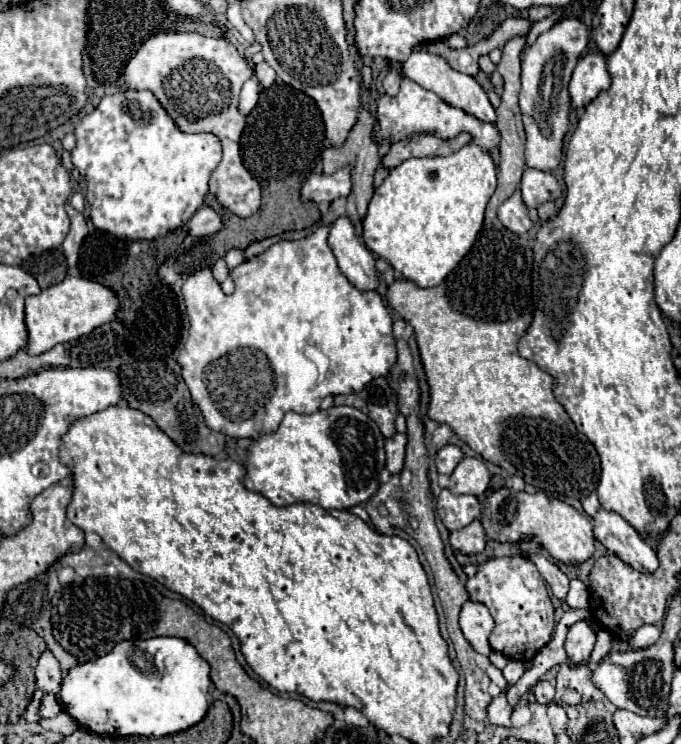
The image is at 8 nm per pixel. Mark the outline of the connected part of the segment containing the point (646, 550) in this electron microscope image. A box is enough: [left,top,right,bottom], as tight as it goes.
[592,509,658,573]

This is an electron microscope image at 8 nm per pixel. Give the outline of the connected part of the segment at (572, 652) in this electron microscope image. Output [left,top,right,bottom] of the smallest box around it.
[566,621,596,667]

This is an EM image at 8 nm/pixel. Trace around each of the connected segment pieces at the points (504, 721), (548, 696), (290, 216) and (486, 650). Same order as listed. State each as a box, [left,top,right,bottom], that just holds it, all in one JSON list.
[[488,701,512,727],[534,681,556,705],[158,79,324,295],[460,601,494,655]]

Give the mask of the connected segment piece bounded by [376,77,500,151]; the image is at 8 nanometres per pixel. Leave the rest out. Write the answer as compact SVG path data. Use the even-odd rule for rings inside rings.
M402 79L400 83L400 93L396 97L388 97L382 95L378 99L378 109L376 109L376 119L378 119L378 131L376 131L376 139L380 141L380 145L390 145L394 141L406 139L412 133L436 133L438 137L454 137L462 131L470 133L476 145L480 145L484 151L490 151L498 145L500 135L498 129L490 123L484 123L480 119L476 119L474 115L468 115L462 109L450 107L448 103L444 103L436 93L422 89L418 83L410 81L410 79Z

